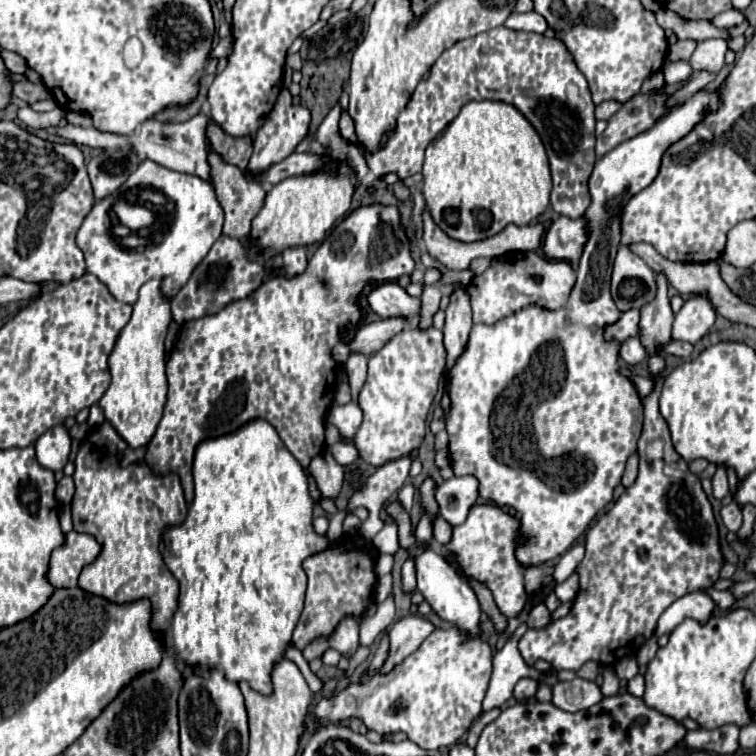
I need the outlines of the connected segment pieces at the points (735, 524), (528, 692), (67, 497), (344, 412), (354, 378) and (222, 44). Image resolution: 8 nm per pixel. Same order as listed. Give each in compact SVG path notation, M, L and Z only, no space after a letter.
M731 501L729 505L725 505L721 509L721 521L733 533L741 527L741 509L739 509L739 505L735 501Z
M521 679L521 681L515 685L513 697L515 697L517 701L529 701L529 699L535 697L537 689L539 689L539 683L537 683L535 679Z
M64 476L58 483L55 496L63 504L69 504L75 492L75 486L72 476Z
M355 401L347 405L335 405L331 407L327 421L333 423L345 439L353 439L355 431L359 429L359 423L363 421L363 411L359 411L359 405Z
M353 351L349 355L349 359L345 361L345 373L347 373L349 385L351 385L351 391L353 391L353 399L355 399L363 381L365 381L365 375L367 375L367 357L363 353Z
M225 37L219 41L219 45L209 53L209 59L219 59L219 57L227 57L231 53L231 37Z

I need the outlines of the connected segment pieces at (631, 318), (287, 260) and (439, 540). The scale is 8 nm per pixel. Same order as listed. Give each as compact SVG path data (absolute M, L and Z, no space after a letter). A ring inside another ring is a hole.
M631 309L627 313L621 313L621 319L605 329L605 337L607 339L617 339L617 341L625 341L631 335L639 337L639 309Z
M287 247L281 253L283 265L285 265L285 273L289 277L301 275L307 269L307 257L305 257L305 247Z
M437 515L433 519L433 543L439 545L439 547L443 547L449 541L451 541L451 525L441 515Z

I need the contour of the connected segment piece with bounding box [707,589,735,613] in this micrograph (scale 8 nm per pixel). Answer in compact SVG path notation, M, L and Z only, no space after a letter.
M709 589L707 591L711 597L713 597L713 601L719 605L719 609L725 613L725 611L729 611L733 605L735 605L735 597L729 593L729 591L717 591L717 589Z

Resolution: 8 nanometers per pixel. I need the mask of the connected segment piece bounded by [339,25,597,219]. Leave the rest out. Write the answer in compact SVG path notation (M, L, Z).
M501 25L475 37L457 41L453 47L441 53L431 67L431 75L417 85L409 103L399 113L395 127L383 135L383 145L377 151L367 151L359 143L355 135L355 121L347 109L341 113L339 129L343 139L359 147L367 167L377 177L395 173L405 179L421 171L427 145L457 117L459 109L469 101L483 99L515 105L529 119L543 139L549 155L553 177L551 207L559 215L579 219L591 201L587 179L597 159L593 117L595 105L591 101L587 79L577 69L567 47L559 39L527 31L513 31Z

